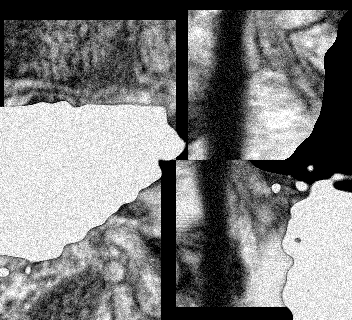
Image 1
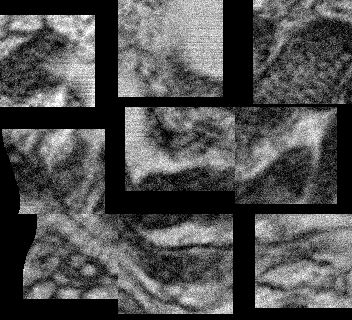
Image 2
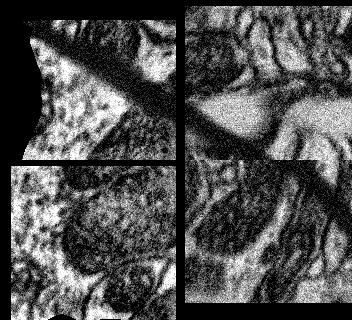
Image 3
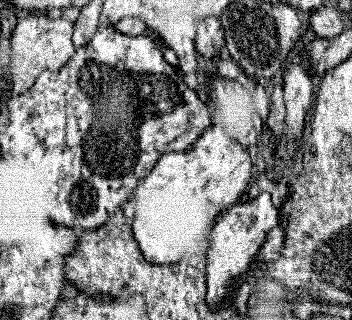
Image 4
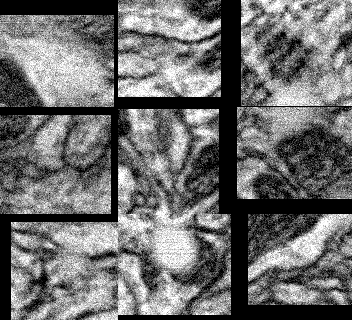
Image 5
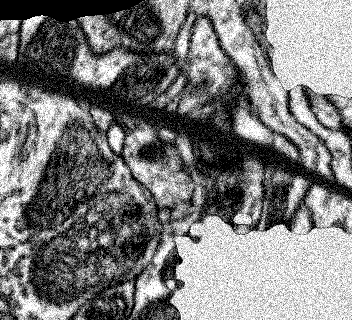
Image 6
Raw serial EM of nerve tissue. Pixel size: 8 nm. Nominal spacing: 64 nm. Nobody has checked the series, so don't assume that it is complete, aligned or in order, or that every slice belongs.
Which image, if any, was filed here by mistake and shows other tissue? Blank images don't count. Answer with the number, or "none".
4

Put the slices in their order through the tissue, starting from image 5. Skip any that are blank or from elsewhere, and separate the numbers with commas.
5, 1, 2, 6, 3

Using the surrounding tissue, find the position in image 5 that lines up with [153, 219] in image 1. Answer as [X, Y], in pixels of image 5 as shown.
[155, 307]

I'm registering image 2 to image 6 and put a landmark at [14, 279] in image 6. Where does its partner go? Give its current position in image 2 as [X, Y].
[333, 3]

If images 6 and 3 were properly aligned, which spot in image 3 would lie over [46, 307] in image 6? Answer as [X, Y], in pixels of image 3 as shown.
[73, 275]

